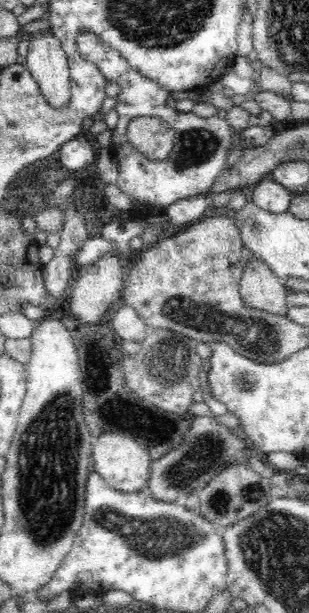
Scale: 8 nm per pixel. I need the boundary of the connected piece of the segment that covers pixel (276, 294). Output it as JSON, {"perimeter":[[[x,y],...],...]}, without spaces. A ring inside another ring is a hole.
{"perimeter":[[[253,256],[245,264],[239,287],[248,307],[285,316],[289,307],[285,283],[264,261]]]}

